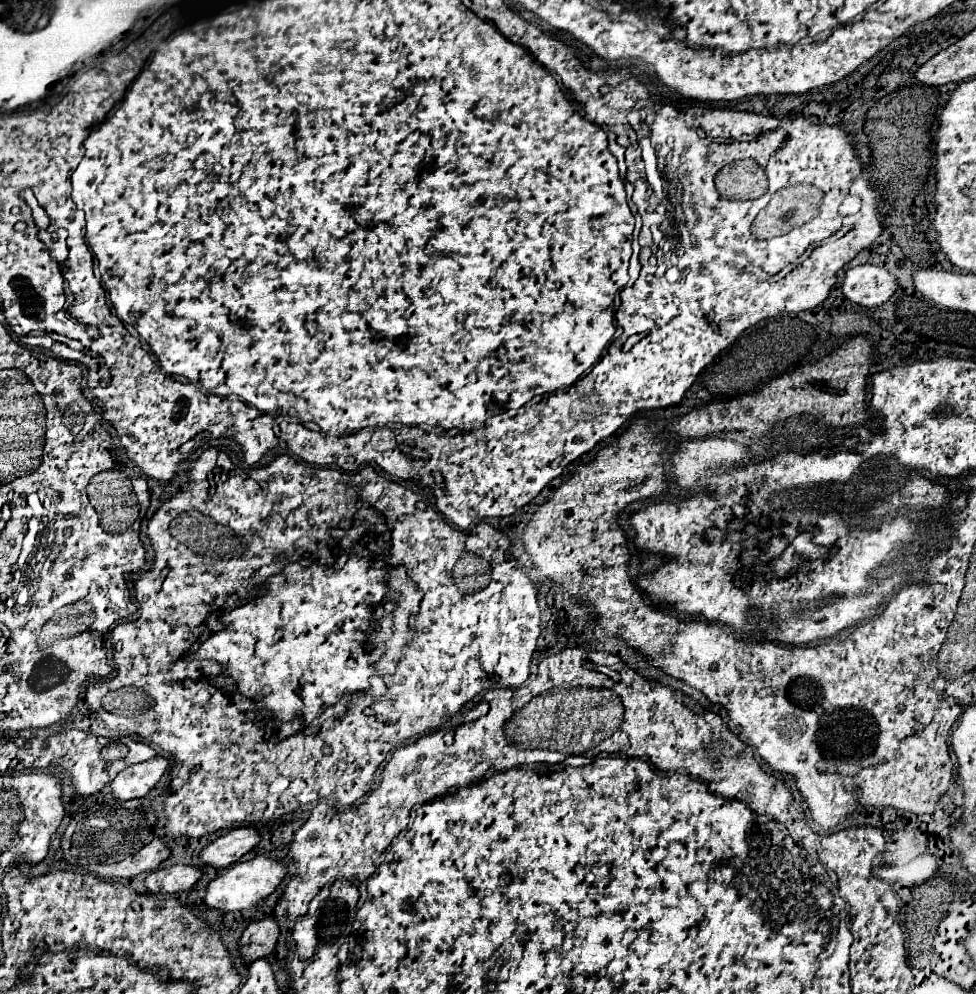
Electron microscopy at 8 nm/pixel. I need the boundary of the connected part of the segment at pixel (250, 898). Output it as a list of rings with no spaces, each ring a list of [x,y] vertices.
[[[258,855],[258,857],[250,859],[250,861],[234,863],[222,875],[218,875],[214,881],[210,881],[210,885],[206,889],[204,903],[208,907],[222,909],[222,911],[238,911],[238,909],[256,907],[260,901],[264,901],[268,895],[272,895],[278,889],[278,885],[286,877],[286,873],[288,873],[286,865],[280,863],[274,857]]]

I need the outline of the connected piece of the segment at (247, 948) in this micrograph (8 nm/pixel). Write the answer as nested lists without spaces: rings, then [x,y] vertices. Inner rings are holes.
[[[272,917],[248,925],[248,929],[240,939],[240,953],[244,961],[256,961],[268,957],[274,951],[278,937],[280,937],[280,927]]]

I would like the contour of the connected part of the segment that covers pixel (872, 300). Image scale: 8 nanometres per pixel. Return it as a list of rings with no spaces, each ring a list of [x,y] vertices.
[[[858,265],[846,271],[842,291],[862,307],[876,307],[886,303],[898,289],[896,279],[878,265]]]

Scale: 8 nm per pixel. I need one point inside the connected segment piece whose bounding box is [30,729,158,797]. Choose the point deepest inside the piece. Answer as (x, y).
(93, 762)

